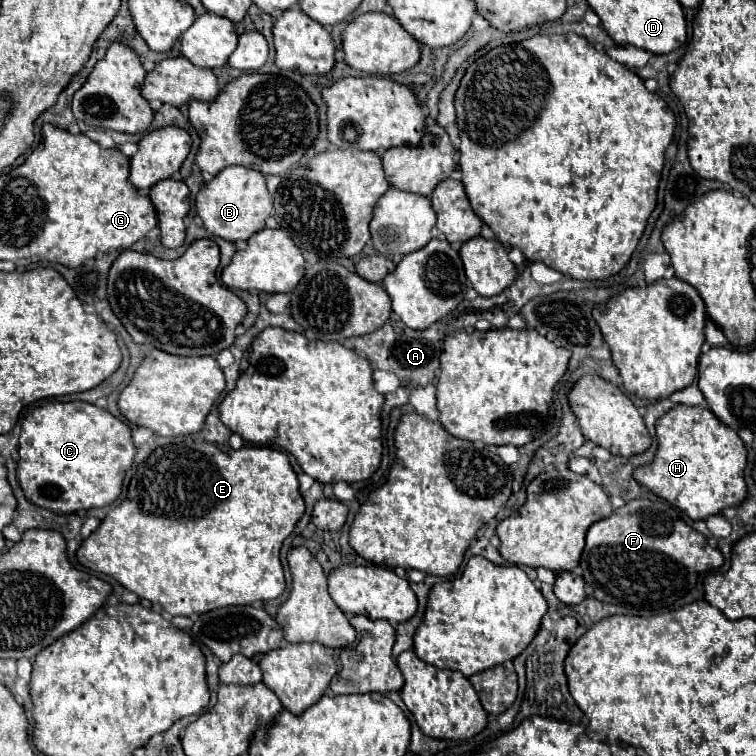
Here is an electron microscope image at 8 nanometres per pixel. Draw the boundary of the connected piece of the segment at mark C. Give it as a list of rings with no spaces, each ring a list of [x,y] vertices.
[[[49,401],[25,411],[19,435],[17,481],[25,497],[53,513],[65,515],[111,505],[135,457],[131,429],[109,411],[91,403]]]

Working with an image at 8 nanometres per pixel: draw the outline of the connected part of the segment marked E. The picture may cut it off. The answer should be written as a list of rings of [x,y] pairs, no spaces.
[[[177,441],[171,445],[157,447],[135,471],[135,475],[129,481],[127,487],[127,499],[113,507],[101,525],[87,537],[83,539],[81,547],[77,549],[77,561],[97,573],[105,573],[119,581],[127,591],[135,593],[139,599],[147,599],[149,603],[157,603],[163,607],[165,613],[169,615],[199,615],[207,613],[215,607],[229,607],[229,605],[249,605],[255,601],[267,601],[275,599],[285,591],[285,575],[283,567],[279,561],[279,549],[285,541],[285,537],[293,531],[295,523],[301,519],[305,513],[305,501],[299,493],[299,481],[297,475],[293,473],[289,459],[283,451],[269,449],[269,447],[259,447],[259,445],[245,445],[243,449],[231,449],[229,445],[215,445],[215,443],[191,443],[191,441]]]

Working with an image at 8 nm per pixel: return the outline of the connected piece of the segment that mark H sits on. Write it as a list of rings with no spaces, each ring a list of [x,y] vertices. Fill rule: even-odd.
[[[675,405],[657,421],[655,429],[655,459],[633,471],[639,485],[645,485],[691,519],[707,519],[721,513],[725,507],[737,507],[747,497],[747,485],[743,479],[747,463],[745,445],[739,435],[721,423],[709,409]]]

